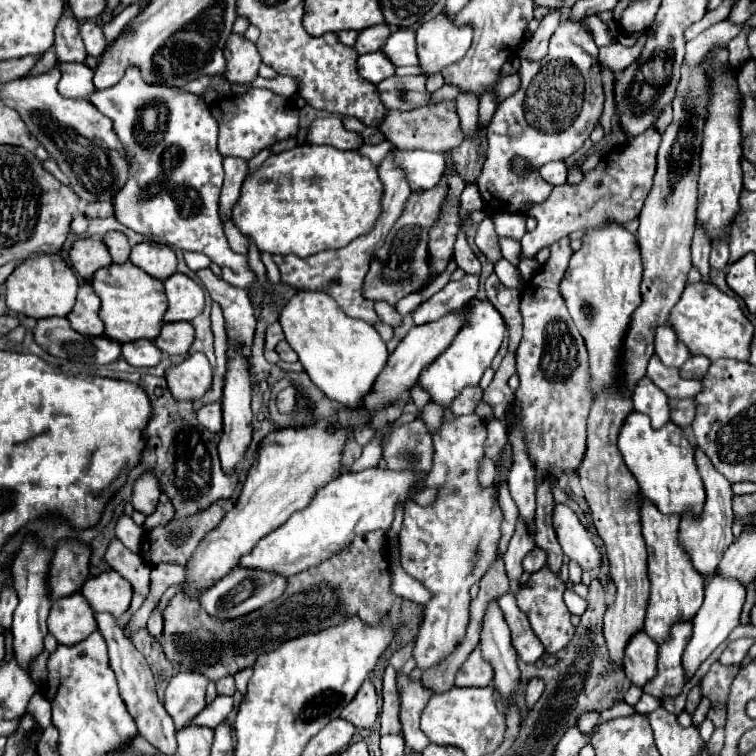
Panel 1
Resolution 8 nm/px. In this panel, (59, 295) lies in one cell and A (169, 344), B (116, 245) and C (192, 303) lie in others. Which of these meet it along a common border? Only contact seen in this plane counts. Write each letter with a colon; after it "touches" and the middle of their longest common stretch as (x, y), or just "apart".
A: apart
B: apart
C: apart

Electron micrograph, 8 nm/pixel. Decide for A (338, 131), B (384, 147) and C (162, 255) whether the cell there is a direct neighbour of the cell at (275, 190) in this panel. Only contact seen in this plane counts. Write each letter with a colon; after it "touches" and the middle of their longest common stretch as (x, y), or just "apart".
A: touches (331, 145)
B: touches (366, 157)
C: apart

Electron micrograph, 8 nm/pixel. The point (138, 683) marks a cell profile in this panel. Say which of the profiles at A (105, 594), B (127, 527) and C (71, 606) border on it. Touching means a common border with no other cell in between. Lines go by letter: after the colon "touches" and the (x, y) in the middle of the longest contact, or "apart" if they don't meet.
A: touches (108, 612)
B: apart
C: touches (96, 621)

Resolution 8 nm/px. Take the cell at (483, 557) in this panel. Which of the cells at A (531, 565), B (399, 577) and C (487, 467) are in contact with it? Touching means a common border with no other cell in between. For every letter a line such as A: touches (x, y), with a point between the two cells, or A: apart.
A: apart
B: touches (418, 580)
C: touches (478, 476)

